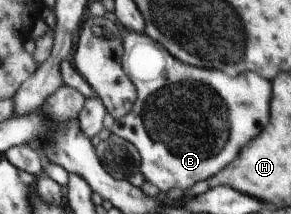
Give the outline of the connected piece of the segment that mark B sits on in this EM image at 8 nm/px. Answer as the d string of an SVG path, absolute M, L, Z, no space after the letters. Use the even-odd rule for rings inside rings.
M125 29L122 38L126 38L124 69L136 84L137 100L126 116L114 120L110 131L137 148L140 154L139 171L146 181L154 184L160 191L180 188L188 192L197 182L216 176L230 162L236 161L269 125L273 84L263 75L246 72L230 78L225 71L183 63L149 35Z

